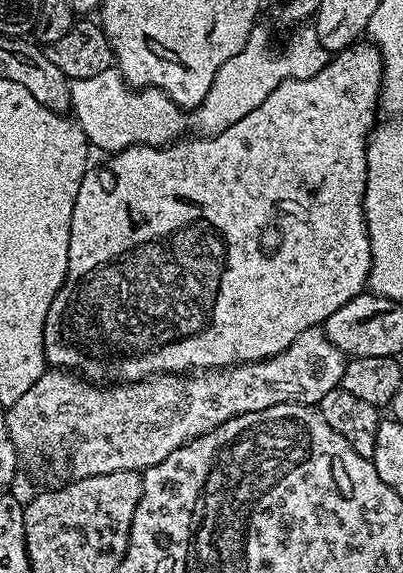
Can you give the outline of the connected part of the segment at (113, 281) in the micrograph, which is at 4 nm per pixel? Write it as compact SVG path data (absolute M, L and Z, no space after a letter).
M359 41L343 51L337 52L329 63L316 73L316 77L307 79L284 79L281 83L269 88L268 97L248 117L236 121L224 133L219 135L207 135L205 137L183 137L175 142L166 144L165 147L130 147L124 148L111 154L103 167L87 170L86 175L80 181L80 193L76 193L76 205L72 209L72 225L70 226L70 236L68 237L68 269L66 279L62 282L62 287L58 291L57 297L52 301L48 309L48 317L44 325L42 334L42 344L46 350L46 361L54 369L73 369L81 373L91 381L98 381L102 371L107 375L107 380L121 381L122 383L139 383L141 379L151 379L154 375L173 375L175 373L201 373L211 369L221 369L223 367L236 367L240 363L258 363L261 359L271 359L274 355L280 354L300 333L308 329L322 325L336 309L342 305L347 305L356 296L363 294L367 290L370 277L370 242L366 232L366 218L364 217L364 193L366 192L366 140L369 139L371 131L376 122L376 112L380 107L380 96L382 93L382 55L378 48L370 41Z

